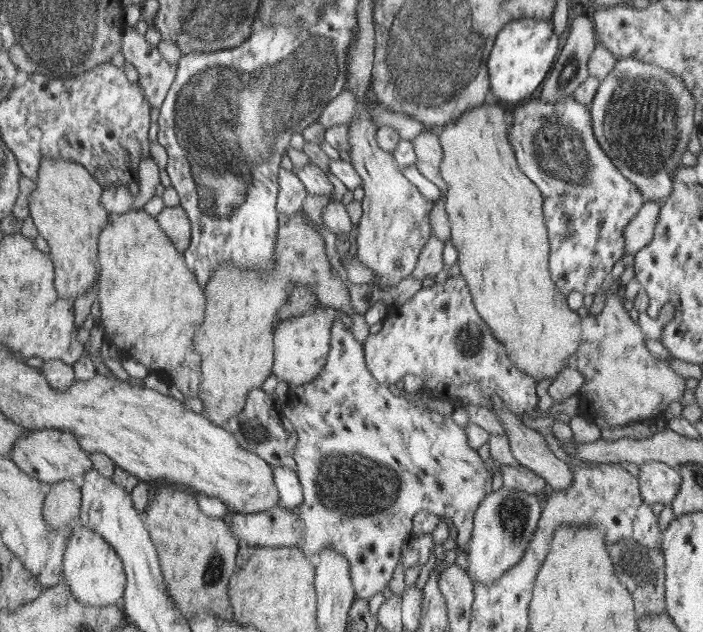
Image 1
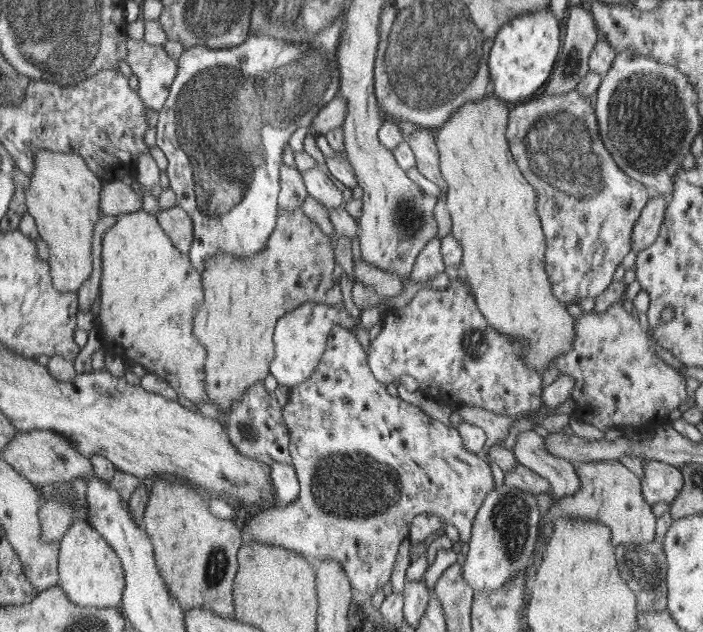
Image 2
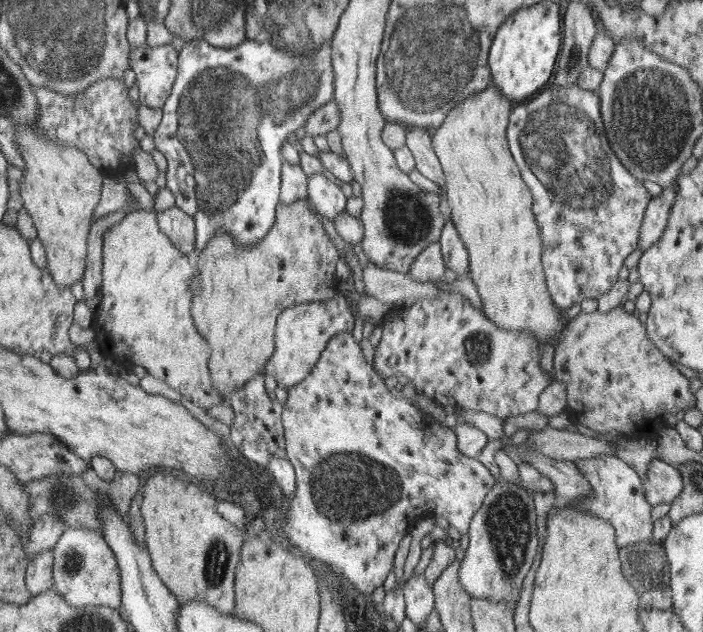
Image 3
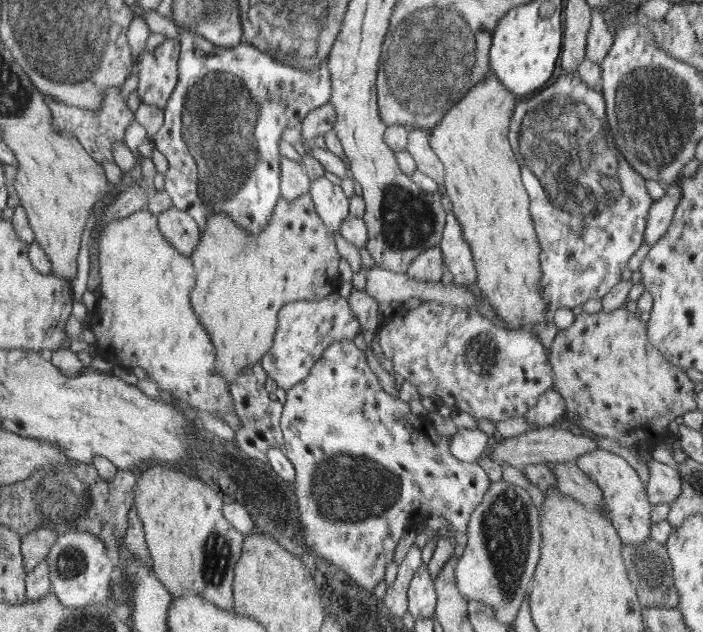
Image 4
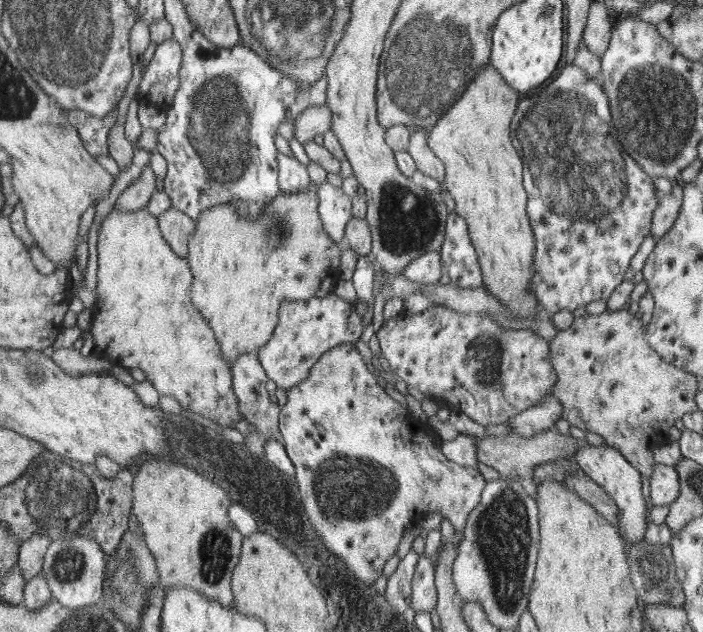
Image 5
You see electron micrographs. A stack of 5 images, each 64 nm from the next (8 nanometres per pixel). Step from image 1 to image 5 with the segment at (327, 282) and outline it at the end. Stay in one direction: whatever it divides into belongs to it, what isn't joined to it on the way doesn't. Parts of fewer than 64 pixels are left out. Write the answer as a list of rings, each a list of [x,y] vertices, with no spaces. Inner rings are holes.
[[[310,182],[303,190],[291,193],[277,194],[273,200],[264,208],[264,211],[258,217],[248,219],[242,217],[236,208],[231,203],[221,203],[207,210],[203,210],[196,216],[195,228],[192,232],[189,243],[187,244],[188,251],[185,259],[192,267],[192,291],[189,292],[189,300],[196,308],[200,310],[200,316],[205,318],[208,325],[212,329],[212,334],[215,337],[217,344],[220,346],[220,352],[223,354],[226,363],[230,366],[236,362],[240,356],[245,356],[249,352],[256,354],[260,348],[263,348],[272,338],[272,332],[276,328],[275,322],[279,322],[280,305],[287,301],[299,301],[312,299],[321,288],[321,282],[331,274],[331,264],[335,262],[335,258],[339,256],[338,246],[333,244],[333,239],[328,234],[325,234],[324,228],[321,228],[321,220],[319,217],[319,201],[316,195],[316,185]]]

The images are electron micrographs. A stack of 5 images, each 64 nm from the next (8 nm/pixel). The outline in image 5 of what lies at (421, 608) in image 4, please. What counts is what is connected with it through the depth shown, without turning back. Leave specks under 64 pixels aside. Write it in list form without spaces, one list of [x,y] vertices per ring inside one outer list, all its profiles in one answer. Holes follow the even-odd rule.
[[[419,555],[410,582],[410,607],[416,612],[430,612],[436,606],[435,568],[429,558]]]

